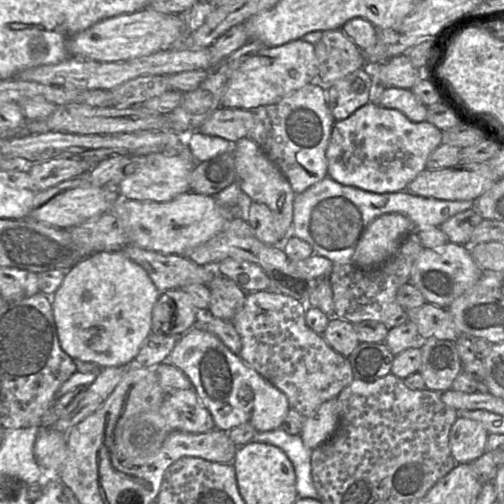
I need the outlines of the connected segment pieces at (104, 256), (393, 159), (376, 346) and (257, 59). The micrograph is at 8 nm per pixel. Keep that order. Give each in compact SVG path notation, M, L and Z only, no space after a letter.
M121 250L99 252L83 258L66 271L62 284L51 297L61 348L74 361L94 363L101 369L128 367L133 363L145 338L151 333L152 309L160 294L146 270Z
M369 102L344 120L335 121L326 151L327 173L340 184L373 193L393 193L406 190L426 168L430 154L442 144L442 131L430 122L415 123L402 112Z
M363 342L347 358L354 379L372 382L391 373L395 356L385 342Z
M297 39L280 46L265 47L231 72L221 105L226 108L255 110L275 104L317 79L318 61L313 44Z

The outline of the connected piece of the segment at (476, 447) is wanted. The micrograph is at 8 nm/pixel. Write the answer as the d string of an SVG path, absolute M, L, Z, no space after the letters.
M458 417L449 433L450 450L457 464L472 463L486 452L488 431L478 421Z

